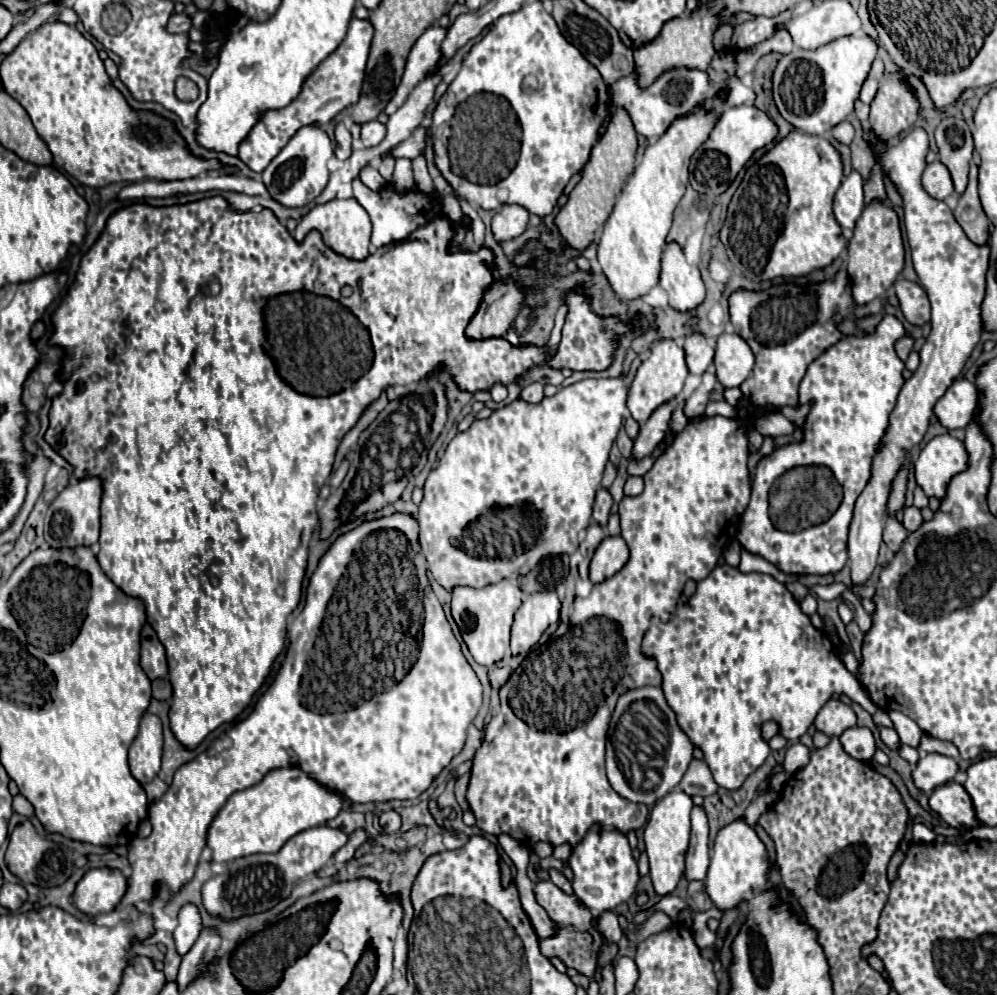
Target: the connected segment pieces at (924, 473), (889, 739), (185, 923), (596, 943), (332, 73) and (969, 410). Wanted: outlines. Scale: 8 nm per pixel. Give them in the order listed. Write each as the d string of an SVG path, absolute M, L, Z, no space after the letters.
M938 435L924 445L914 467L916 483L924 489L928 497L942 499L948 487L948 481L964 471L968 465L968 453L964 443L952 435Z
M882 727L882 729L880 729L880 739L884 741L884 745L886 745L888 749L898 751L898 747L900 747L900 737L898 737L898 733L896 733L894 729Z
M184 905L178 915L178 927L174 929L174 941L180 955L188 953L200 931L202 931L202 919L198 909L194 905Z
M538 881L534 885L536 901L546 909L548 917L556 923L556 933L552 937L540 939L540 953L544 957L558 957L566 967L576 969L578 973L586 977L594 977L598 969L598 953L604 945L604 937L598 931L598 919L592 915L588 907L584 907L576 895L564 893L560 887L556 887L552 881Z
M352 19L346 39L338 45L334 53L330 53L304 81L298 97L283 109L269 110L260 117L260 121L252 127L248 137L238 147L238 157L256 173L264 171L266 165L280 153L280 149L288 143L292 133L302 125L326 125L332 121L344 107L354 105L362 93L364 85L364 69L368 59L374 29L370 21Z
M956 379L946 393L936 401L934 415L946 429L958 429L966 427L974 415L978 401L978 391L974 383L966 379Z

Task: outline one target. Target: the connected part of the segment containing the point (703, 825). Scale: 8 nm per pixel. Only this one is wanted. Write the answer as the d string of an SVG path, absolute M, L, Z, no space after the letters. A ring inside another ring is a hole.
M702 807L692 809L692 835L690 835L690 849L686 853L686 871L684 877L688 881L700 879L704 881L708 871L708 817Z

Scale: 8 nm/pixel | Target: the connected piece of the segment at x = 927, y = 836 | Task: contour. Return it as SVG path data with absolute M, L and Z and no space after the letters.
M922 823L913 825L912 834L913 841L916 843L930 843L936 838L934 831Z

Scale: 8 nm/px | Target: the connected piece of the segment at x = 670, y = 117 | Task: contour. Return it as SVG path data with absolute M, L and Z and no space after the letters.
M684 67L678 69L670 69L666 73L662 73L650 87L642 89L636 83L636 73L622 77L620 81L616 81L610 87L610 97L616 105L624 107L630 117L632 123L636 127L636 131L644 137L660 137L668 125L680 117L680 115L688 115L692 113L704 99L708 99L712 95L710 91L710 83L708 83L708 75L704 71L690 71Z

